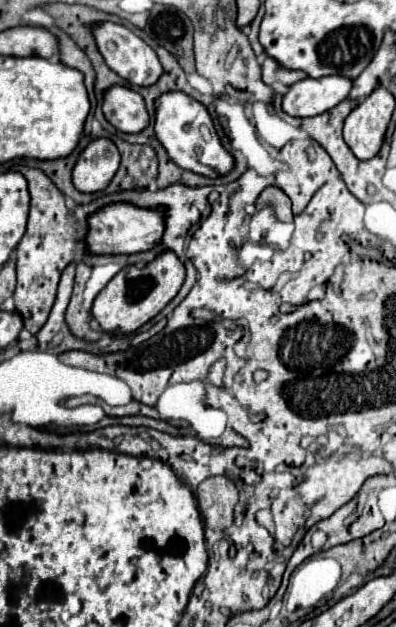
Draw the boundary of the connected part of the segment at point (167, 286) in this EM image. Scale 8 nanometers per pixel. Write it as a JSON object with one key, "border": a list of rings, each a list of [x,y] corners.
{"border":[[[167,250],[145,268],[125,266],[117,276],[113,276],[113,280],[97,294],[91,314],[97,320],[99,328],[107,334],[133,334],[175,298],[183,280],[185,268],[181,260]]]}

